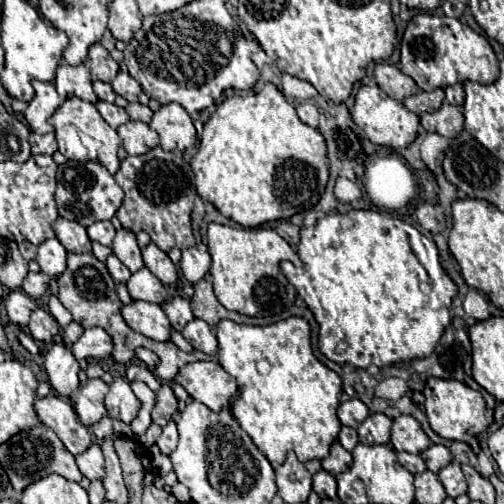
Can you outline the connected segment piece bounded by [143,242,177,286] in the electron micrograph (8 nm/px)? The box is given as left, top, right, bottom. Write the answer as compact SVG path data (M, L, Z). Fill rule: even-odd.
M153 242L143 250L143 262L145 266L163 282L163 284L173 284L177 280L177 270L175 264L169 260L169 256L157 248Z

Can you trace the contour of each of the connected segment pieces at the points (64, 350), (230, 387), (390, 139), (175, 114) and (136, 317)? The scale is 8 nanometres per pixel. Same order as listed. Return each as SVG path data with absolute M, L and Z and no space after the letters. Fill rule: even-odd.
M51 344L45 352L45 370L59 396L71 396L79 388L79 362L65 344Z
M215 360L185 364L177 372L175 382L179 382L193 400L203 402L215 412L223 406L229 406L229 400L237 394L235 378L229 376Z
M361 86L357 96L355 96L355 106L351 112L355 124L363 130L363 134L379 144L379 146L389 146L389 148L405 148L417 138L419 130L419 116L407 110L401 102L389 98L379 86Z
M165 104L161 106L149 126L159 134L159 146L163 150L187 150L195 146L197 132L195 126L187 114L187 110L181 104Z
M131 300L129 304L121 306L123 320L135 332L151 338L151 340L169 340L171 324L159 304Z

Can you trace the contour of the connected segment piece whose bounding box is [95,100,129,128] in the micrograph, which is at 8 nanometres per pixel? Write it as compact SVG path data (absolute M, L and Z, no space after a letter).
M97 100L97 110L99 114L105 118L105 122L111 126L111 128L119 128L121 124L125 124L129 120L129 114L125 112L125 108L119 108L111 102L105 102L105 100Z

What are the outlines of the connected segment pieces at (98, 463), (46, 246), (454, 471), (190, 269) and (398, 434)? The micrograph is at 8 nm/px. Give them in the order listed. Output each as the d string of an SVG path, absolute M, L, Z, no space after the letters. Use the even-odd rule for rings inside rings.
M91 444L83 454L77 456L77 466L83 476L89 480L101 480L103 478L103 452L97 444Z
M51 238L39 246L37 264L41 266L41 272L49 276L59 276L67 268L67 250L57 238Z
M451 462L447 464L441 472L439 472L439 478L447 490L447 494L451 498L457 498L459 494L465 494L467 492L467 482L465 482L465 476L461 472L461 466L457 462Z
M197 246L183 250L181 270L183 270L183 276L185 276L191 284L197 284L197 282L209 272L209 266L211 266L211 256L209 256L209 252L199 250Z
M399 414L393 420L393 428L391 428L391 444L397 452L411 452L411 454L419 454L423 452L423 448L427 448L431 444L431 440L427 438L427 434L423 432L421 424L407 414Z

